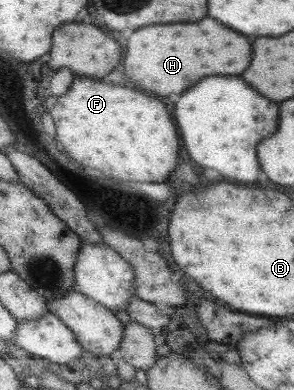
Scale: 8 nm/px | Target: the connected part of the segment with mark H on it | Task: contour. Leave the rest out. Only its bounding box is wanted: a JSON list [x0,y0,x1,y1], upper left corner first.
[122,16,252,96]

